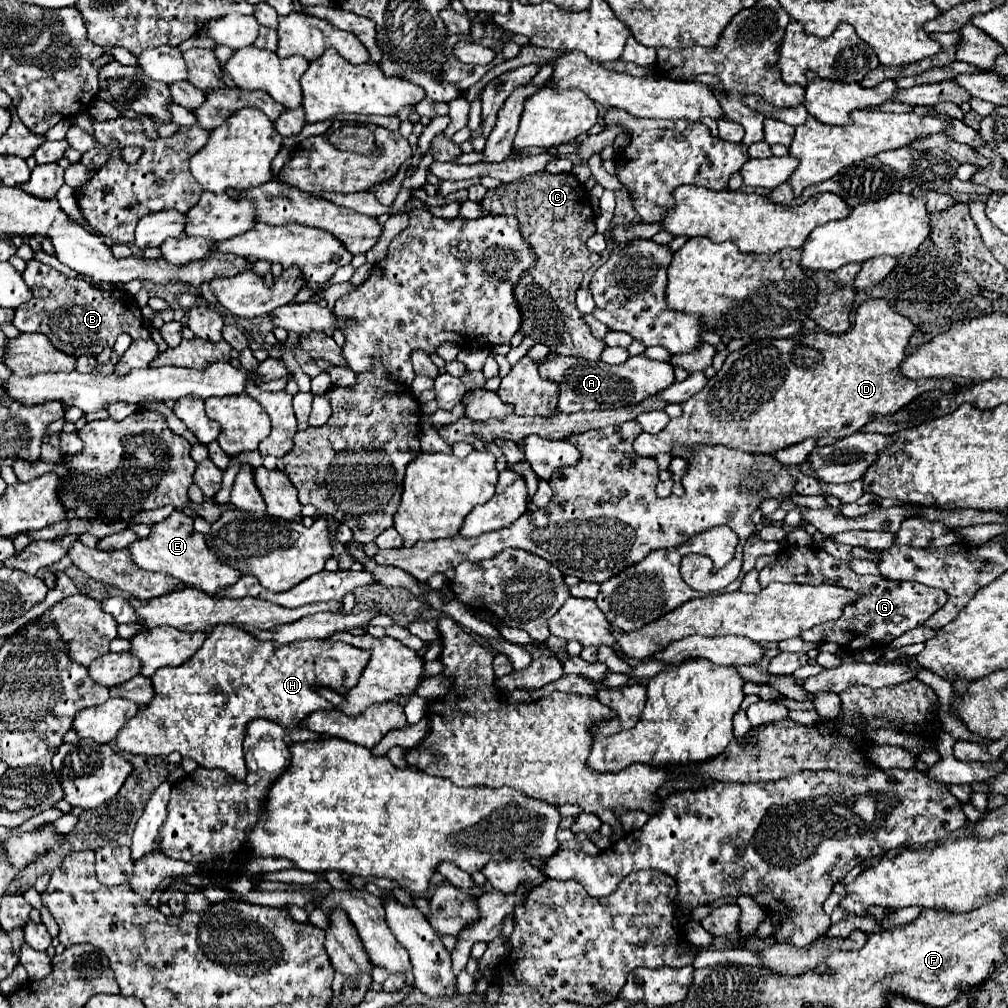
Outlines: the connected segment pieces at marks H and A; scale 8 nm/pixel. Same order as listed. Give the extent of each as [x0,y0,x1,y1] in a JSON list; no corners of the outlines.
[[116,624,370,780],[542,356,674,414]]

